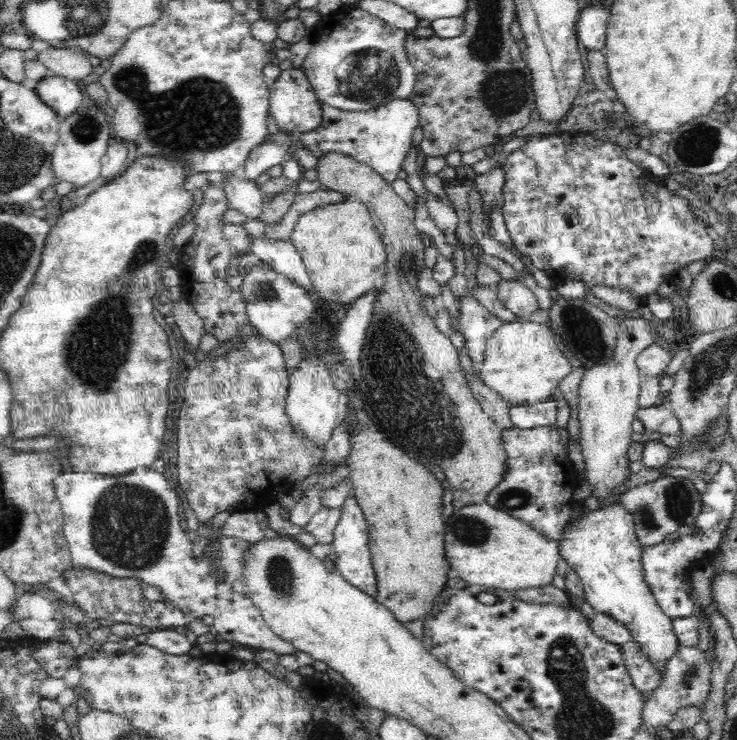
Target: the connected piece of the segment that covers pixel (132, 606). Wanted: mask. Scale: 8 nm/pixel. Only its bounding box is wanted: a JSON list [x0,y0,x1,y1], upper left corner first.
[63,564,193,630]

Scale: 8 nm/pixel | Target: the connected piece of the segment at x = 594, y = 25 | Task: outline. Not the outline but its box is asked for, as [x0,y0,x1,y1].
[577,4,610,51]

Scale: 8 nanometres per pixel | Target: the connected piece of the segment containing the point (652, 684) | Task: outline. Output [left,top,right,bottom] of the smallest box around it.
[621,641,662,702]

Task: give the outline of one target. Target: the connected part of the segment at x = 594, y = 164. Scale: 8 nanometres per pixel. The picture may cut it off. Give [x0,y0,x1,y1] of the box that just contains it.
[501,132,716,300]

